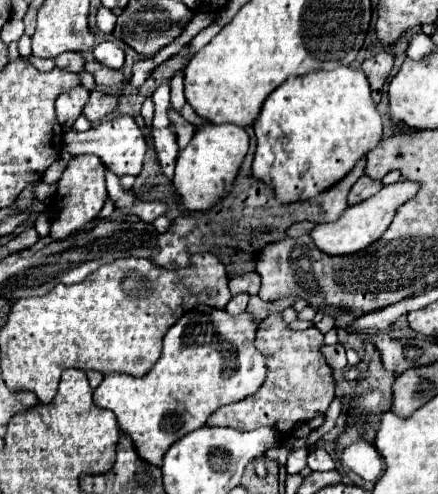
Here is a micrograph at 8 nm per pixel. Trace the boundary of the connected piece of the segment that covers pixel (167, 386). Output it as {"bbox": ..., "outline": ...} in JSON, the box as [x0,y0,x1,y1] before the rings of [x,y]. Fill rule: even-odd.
{"bbox":[94,305,266,467],"outline":[[[198,305],[186,311],[182,319],[170,327],[164,337],[164,353],[144,377],[132,377],[126,373],[106,373],[104,381],[94,389],[94,403],[102,409],[110,409],[116,415],[120,429],[134,439],[138,455],[144,455],[144,461],[160,467],[164,453],[174,441],[194,429],[204,427],[206,419],[218,407],[242,401],[262,387],[266,379],[266,361],[254,345],[256,331],[258,323],[248,311],[232,317],[224,309]]]}

